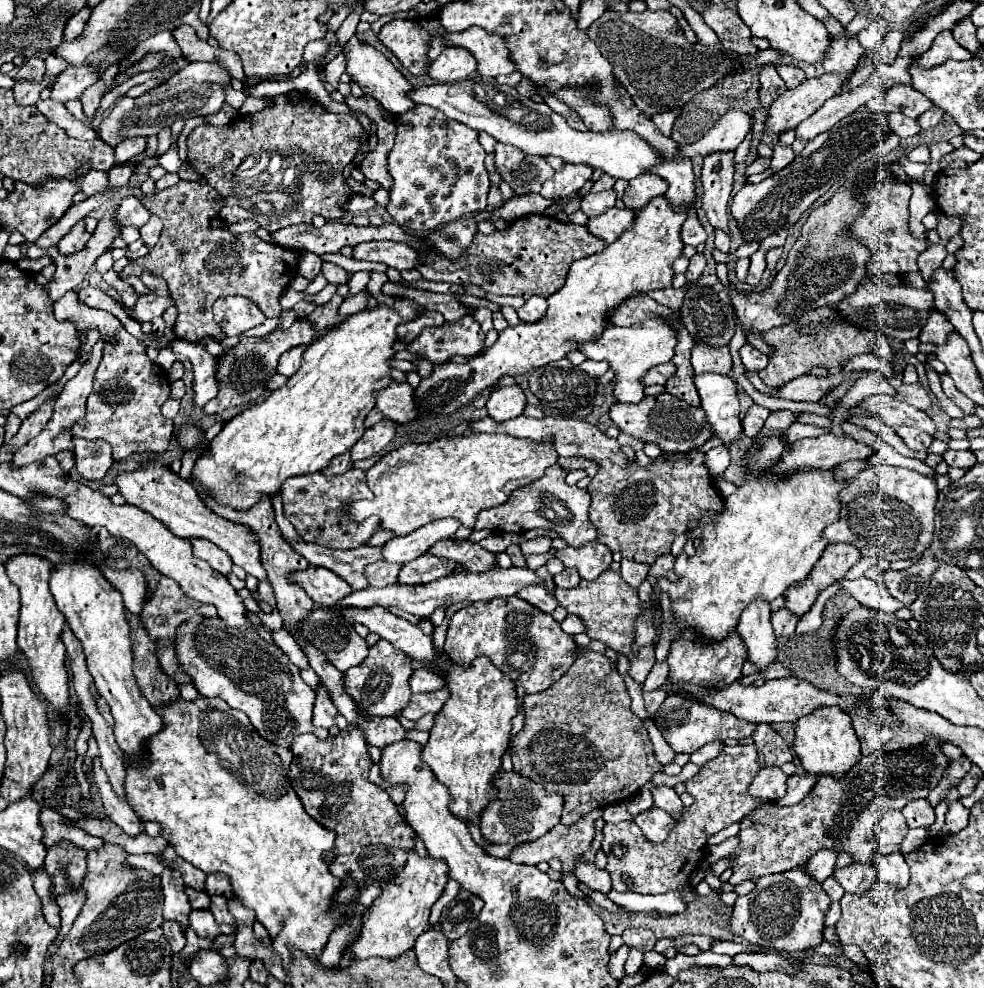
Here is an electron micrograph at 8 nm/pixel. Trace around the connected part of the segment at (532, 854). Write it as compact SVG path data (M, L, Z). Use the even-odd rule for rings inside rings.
M597 808L572 826L558 824L544 838L524 846L516 846L508 860L516 864L536 866L538 862L548 862L552 856L556 856L562 860L562 872L570 874L574 858L582 856L590 848L595 835L594 820L602 815L603 808Z

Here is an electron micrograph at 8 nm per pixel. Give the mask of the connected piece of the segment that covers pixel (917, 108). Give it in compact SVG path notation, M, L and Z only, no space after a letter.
M892 86L892 90L888 90L884 96L872 98L866 106L876 114L902 112L910 118L918 118L926 110L934 108L928 98L924 98L924 94L916 92L912 86Z

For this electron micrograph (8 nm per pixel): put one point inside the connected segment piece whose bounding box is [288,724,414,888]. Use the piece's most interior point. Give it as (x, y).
(331, 776)

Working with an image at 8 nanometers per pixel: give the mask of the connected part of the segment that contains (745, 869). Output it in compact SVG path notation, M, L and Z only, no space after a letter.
M928 740L926 746L918 746L912 750L898 750L880 758L868 760L868 756L862 756L862 760L840 780L820 776L812 792L794 806L778 806L776 802L766 802L752 810L748 816L740 822L738 832L738 846L730 854L732 864L732 878L730 884L736 886L744 880L756 880L766 874L786 872L796 868L798 864L804 864L812 854L816 854L822 848L834 848L838 852L850 852L856 862L868 862L872 864L872 858L876 858L876 840L872 836L874 822L890 810L902 810L908 802L926 798L928 792L934 788L934 742Z

